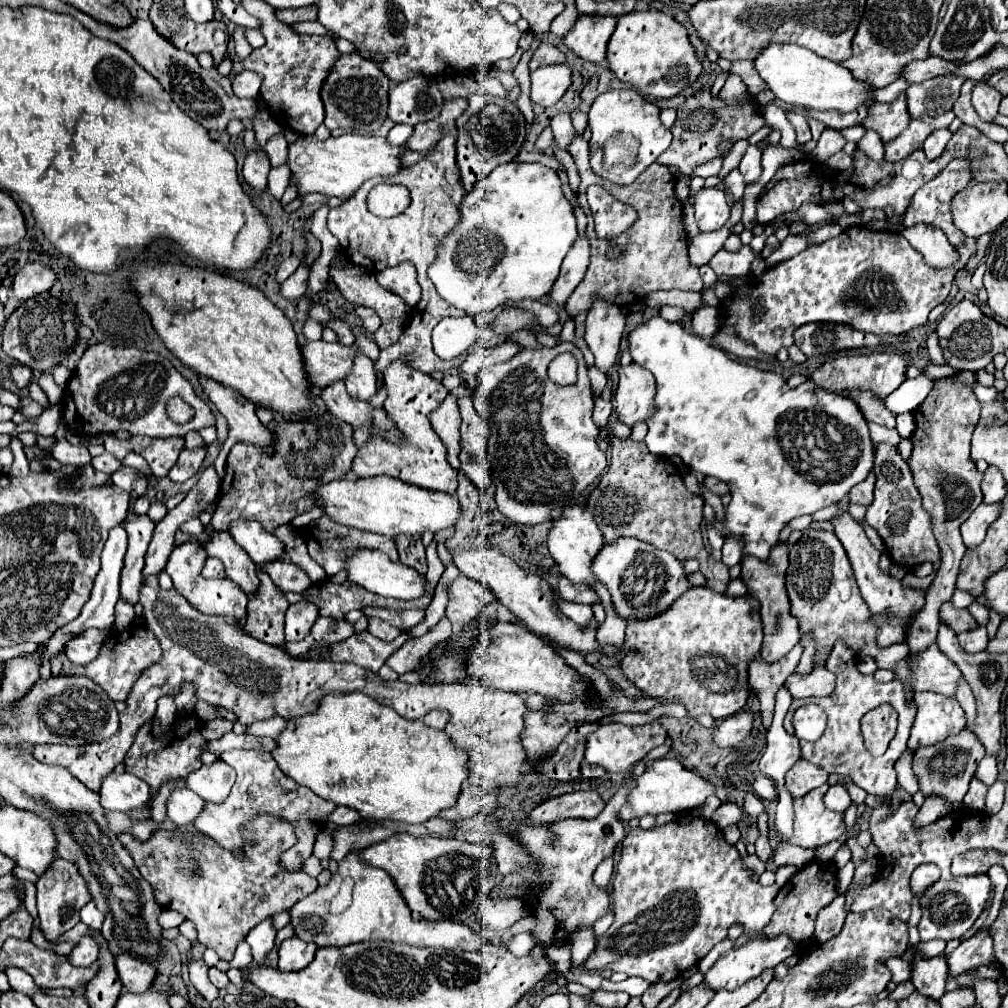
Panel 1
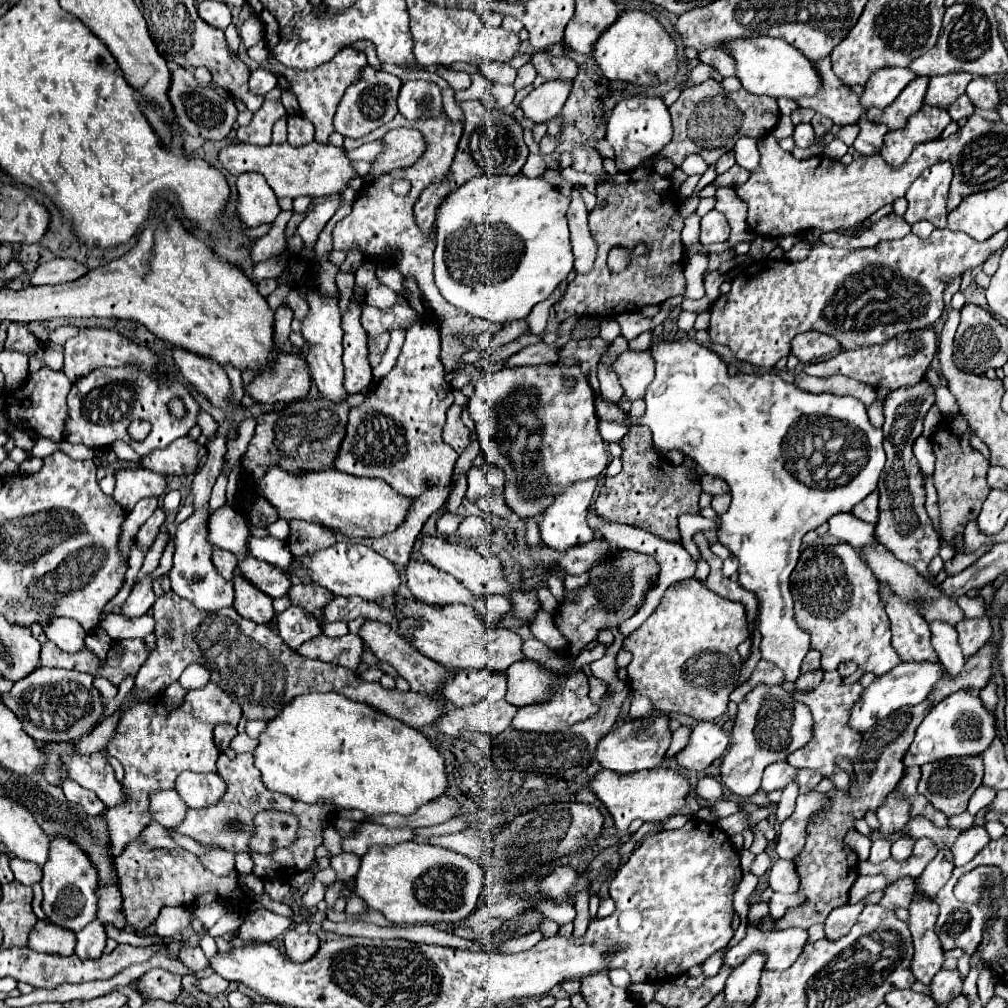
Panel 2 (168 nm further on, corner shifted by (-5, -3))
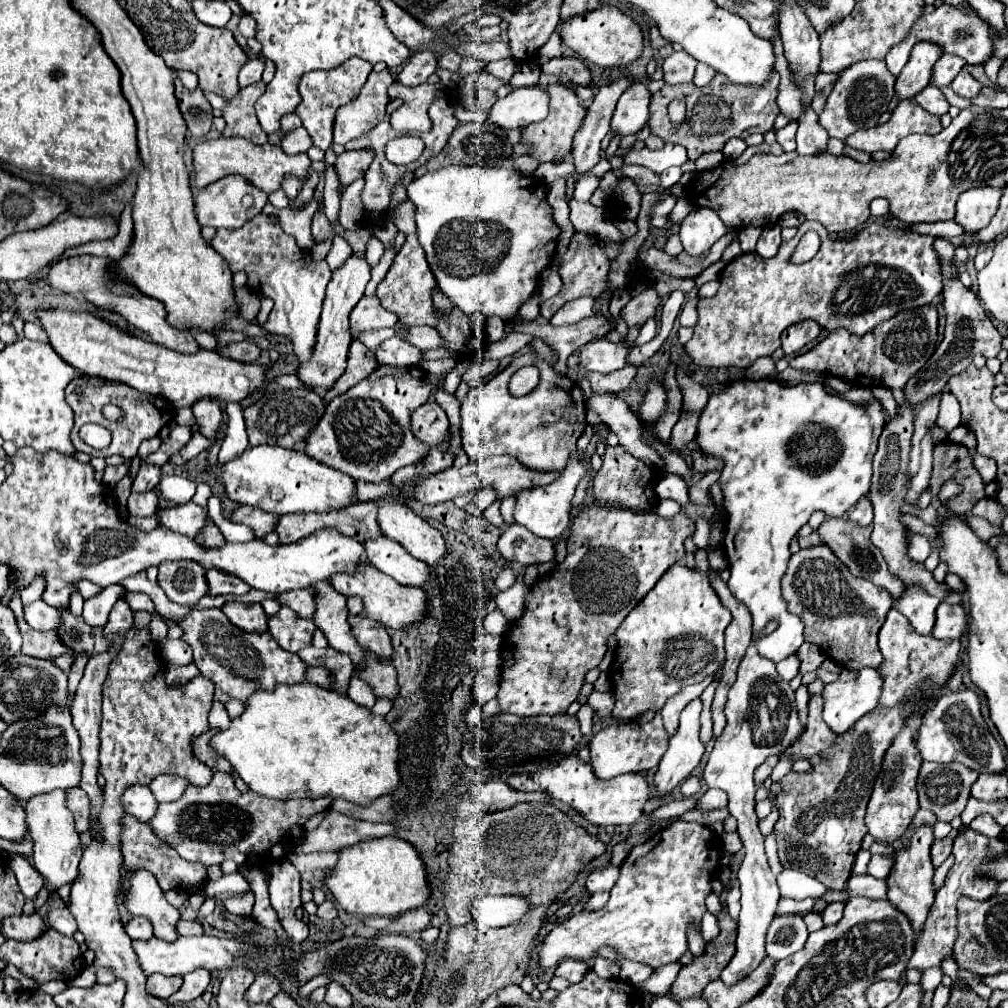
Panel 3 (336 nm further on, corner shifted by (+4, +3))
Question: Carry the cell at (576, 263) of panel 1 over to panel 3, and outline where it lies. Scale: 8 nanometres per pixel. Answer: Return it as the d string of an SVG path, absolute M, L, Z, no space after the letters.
M623 78L609 86L603 86L595 94L591 106L587 108L585 118L573 136L573 148L571 148L571 162L575 164L577 180L589 176L591 168L597 166L597 162L601 160L601 140L609 132L609 120L613 116L613 108L629 84L631 80Z

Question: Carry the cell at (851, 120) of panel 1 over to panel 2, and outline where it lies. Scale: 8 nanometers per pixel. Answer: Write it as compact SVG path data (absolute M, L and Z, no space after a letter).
M828 56L818 60L814 66L822 74L822 90L818 90L814 98L800 98L798 104L802 108L812 108L832 118L834 124L838 126L856 124L858 118L862 116L862 106L858 102L858 96L834 76Z

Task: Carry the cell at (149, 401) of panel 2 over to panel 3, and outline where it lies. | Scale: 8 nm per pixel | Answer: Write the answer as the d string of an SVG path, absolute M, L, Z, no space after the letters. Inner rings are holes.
M79 376L75 380L71 380L65 388L65 398L67 398L67 404L71 406L73 414L75 414L75 426L71 430L71 442L77 450L89 454L89 456L101 456L101 458L107 458L107 456L113 456L113 454L119 454L123 458L135 458L137 456L137 448L143 440L147 438L153 438L161 432L163 426L167 426L171 422L171 418L175 416L175 410L171 408L171 404L163 398L153 398L149 394L139 394L135 388L123 384L123 382L115 382L115 380L105 380L101 376ZM105 404L117 404L121 410L123 410L123 418L117 420L117 422L111 422L103 416L103 406ZM87 422L95 422L95 424L101 424L105 428L111 430L113 434L113 442L103 448L103 450L95 450L91 446L87 446L81 438L79 438L79 428Z

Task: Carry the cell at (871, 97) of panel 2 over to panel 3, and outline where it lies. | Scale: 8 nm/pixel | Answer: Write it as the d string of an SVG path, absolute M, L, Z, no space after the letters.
M861 60L841 74L839 82L833 86L833 92L827 98L819 122L829 132L829 136L835 136L839 140L845 140L859 128L871 128L877 124L879 116L887 112L887 106L893 98L893 86L895 76L887 70L883 60Z

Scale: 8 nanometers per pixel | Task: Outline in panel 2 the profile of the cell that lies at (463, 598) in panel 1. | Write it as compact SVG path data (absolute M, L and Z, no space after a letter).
M410 560L404 566L406 584L414 598L424 600L428 604L472 604L474 594L466 590L454 576L434 568L426 562Z

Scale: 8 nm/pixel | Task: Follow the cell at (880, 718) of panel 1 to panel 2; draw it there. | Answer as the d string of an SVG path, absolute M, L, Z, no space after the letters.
M986 644L966 660L966 666L962 668L962 674L958 674L958 678L950 678L944 672L942 682L934 686L926 702L920 702L918 706L902 706L900 710L886 716L882 722L876 722L870 730L862 734L862 746L858 750L858 758L854 758L854 774L852 774L854 784L848 786L848 792L838 788L828 792L830 810L826 810L826 814L822 814L818 822L810 822L810 830L806 832L806 846L794 858L796 870L800 874L800 892L806 894L808 900L798 908L788 910L786 916L776 922L778 930L792 926L800 926L808 930L812 924L822 924L834 908L844 906L848 902L848 892L858 878L858 854L844 844L844 836L850 830L854 830L854 822L862 820L866 812L876 812L878 806L882 806L882 802L886 800L886 794L890 794L896 788L898 780L904 774L902 758L910 748L910 742L914 740L914 732L920 726L920 722L926 718L926 714L942 698L958 690L982 690L982 686L986 686L990 680L992 664L994 664L994 648Z

